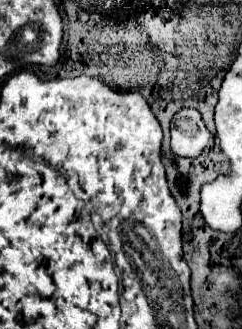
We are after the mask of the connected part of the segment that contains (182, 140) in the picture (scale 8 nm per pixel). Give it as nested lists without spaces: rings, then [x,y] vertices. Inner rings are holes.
[[[183,108],[175,114],[171,126],[171,150],[177,156],[197,156],[209,138],[211,134],[195,108]]]

